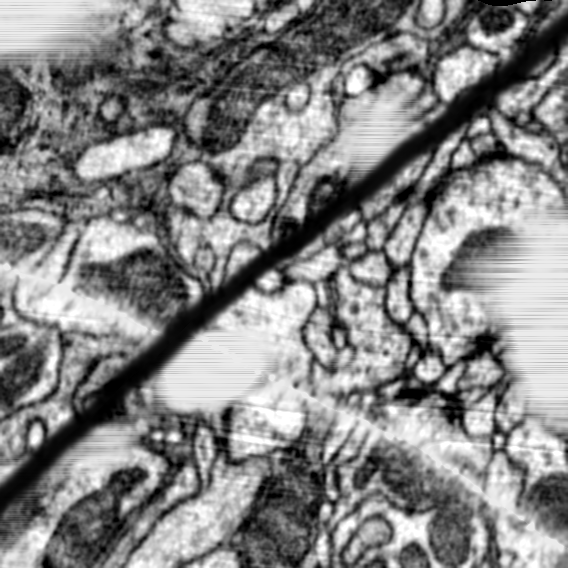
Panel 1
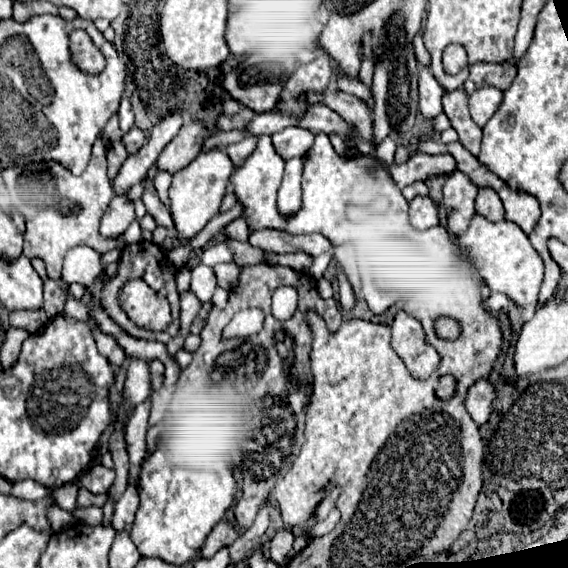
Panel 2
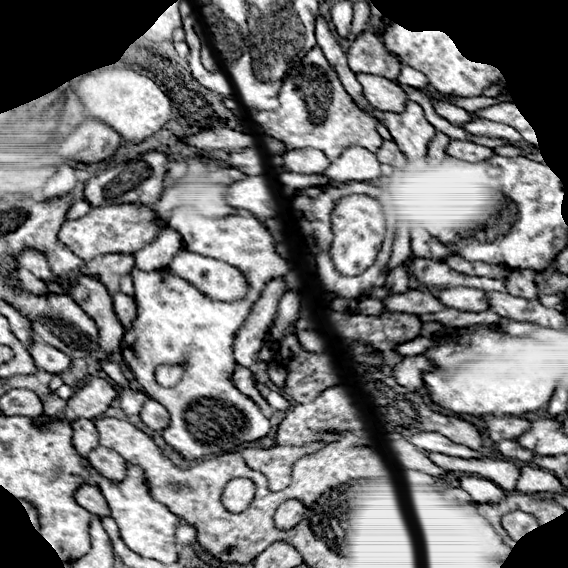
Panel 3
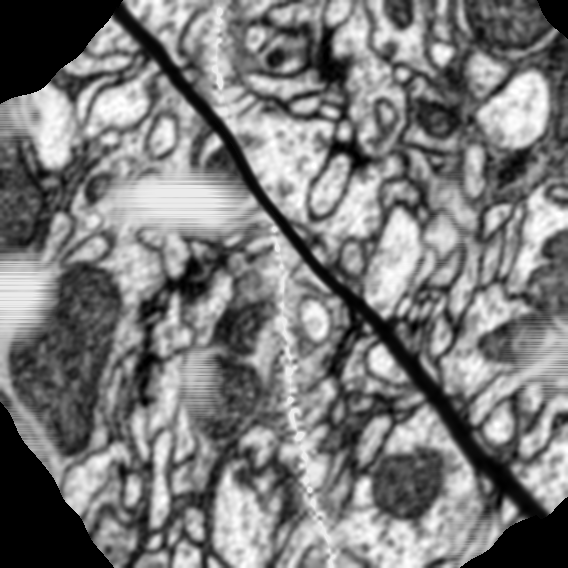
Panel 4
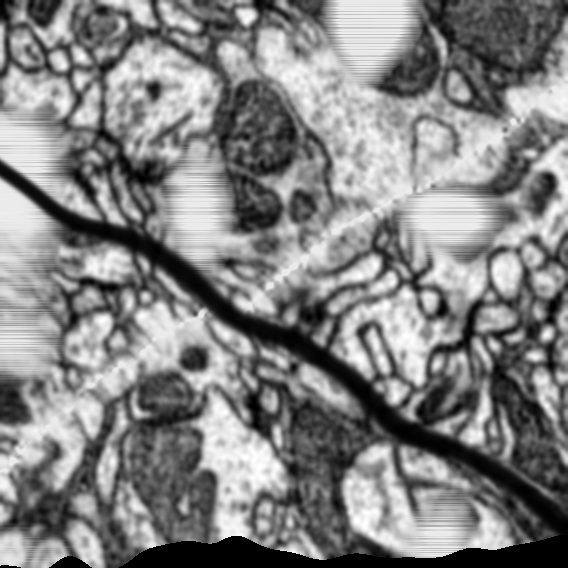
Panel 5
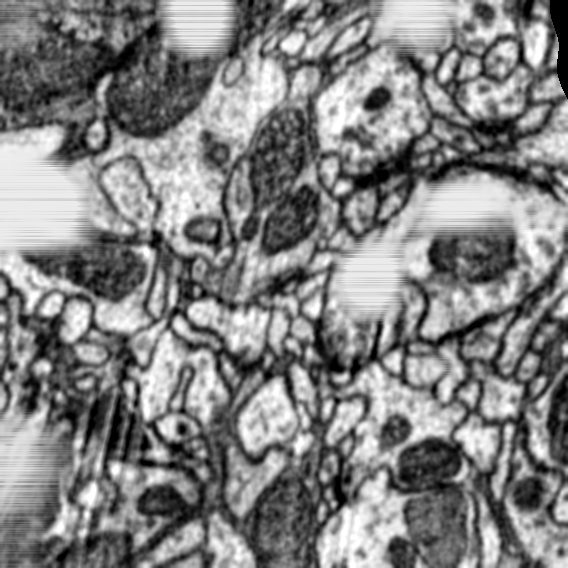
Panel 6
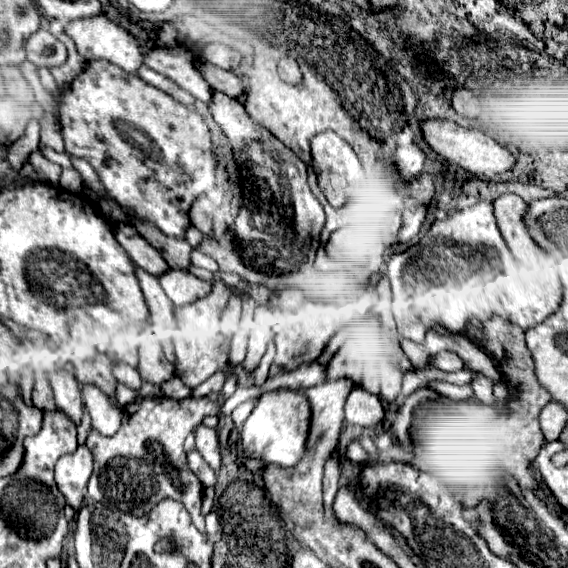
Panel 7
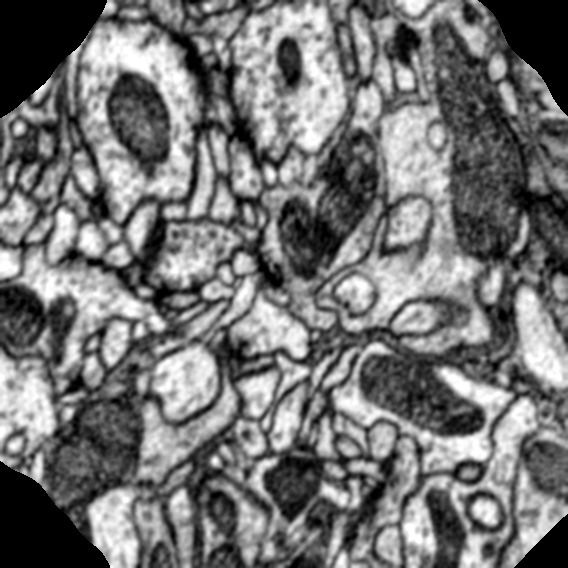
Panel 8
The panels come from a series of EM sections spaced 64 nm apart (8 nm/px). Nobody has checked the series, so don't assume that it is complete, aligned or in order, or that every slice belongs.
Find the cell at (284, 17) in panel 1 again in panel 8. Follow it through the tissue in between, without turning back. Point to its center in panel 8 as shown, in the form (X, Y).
(507, 90)

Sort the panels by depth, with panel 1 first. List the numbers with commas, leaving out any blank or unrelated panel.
1, 7, 8, 6, 5, 2, 3, 4

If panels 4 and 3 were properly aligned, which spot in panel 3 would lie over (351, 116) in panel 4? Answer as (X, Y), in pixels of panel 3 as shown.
(128, 257)

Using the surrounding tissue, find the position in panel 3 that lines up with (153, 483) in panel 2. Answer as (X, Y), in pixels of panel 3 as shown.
(487, 337)

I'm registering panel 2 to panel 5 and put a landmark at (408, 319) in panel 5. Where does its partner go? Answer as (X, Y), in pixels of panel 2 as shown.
(327, 198)

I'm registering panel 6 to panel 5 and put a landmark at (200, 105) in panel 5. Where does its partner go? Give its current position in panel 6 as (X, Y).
(336, 116)

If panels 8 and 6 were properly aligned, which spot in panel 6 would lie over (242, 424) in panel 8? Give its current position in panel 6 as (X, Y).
(195, 425)

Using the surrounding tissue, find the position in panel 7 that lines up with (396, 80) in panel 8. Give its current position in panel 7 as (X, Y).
(219, 63)

